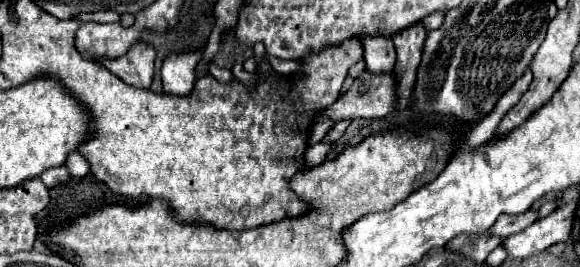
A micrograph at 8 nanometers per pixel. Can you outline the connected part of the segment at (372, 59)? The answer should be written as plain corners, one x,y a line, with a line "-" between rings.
362,38
362,46
364,46
364,60
366,60
366,68
372,74
386,74
394,70
396,64
396,52
394,52
394,44
388,38

